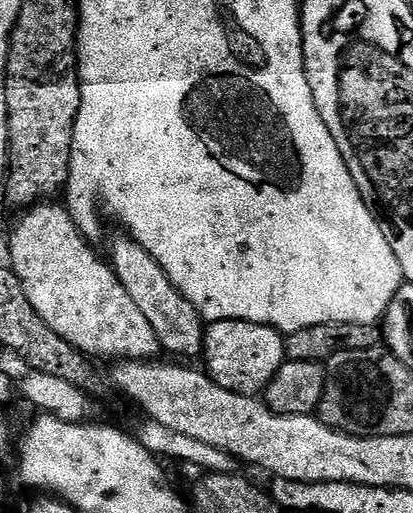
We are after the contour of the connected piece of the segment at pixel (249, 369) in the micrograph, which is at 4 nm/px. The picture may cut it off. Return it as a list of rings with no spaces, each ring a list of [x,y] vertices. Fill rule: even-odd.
[[[215,319],[206,326],[203,351],[207,376],[214,379],[225,391],[255,397],[262,394],[267,384],[277,375],[287,355],[284,334],[274,325],[249,323],[246,319]]]

